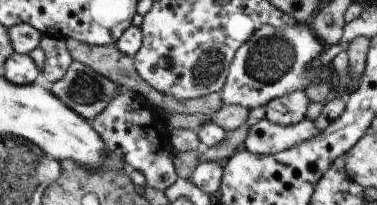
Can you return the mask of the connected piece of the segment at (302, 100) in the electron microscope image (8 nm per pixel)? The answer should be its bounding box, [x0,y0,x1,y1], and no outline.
[265,90,310,126]

